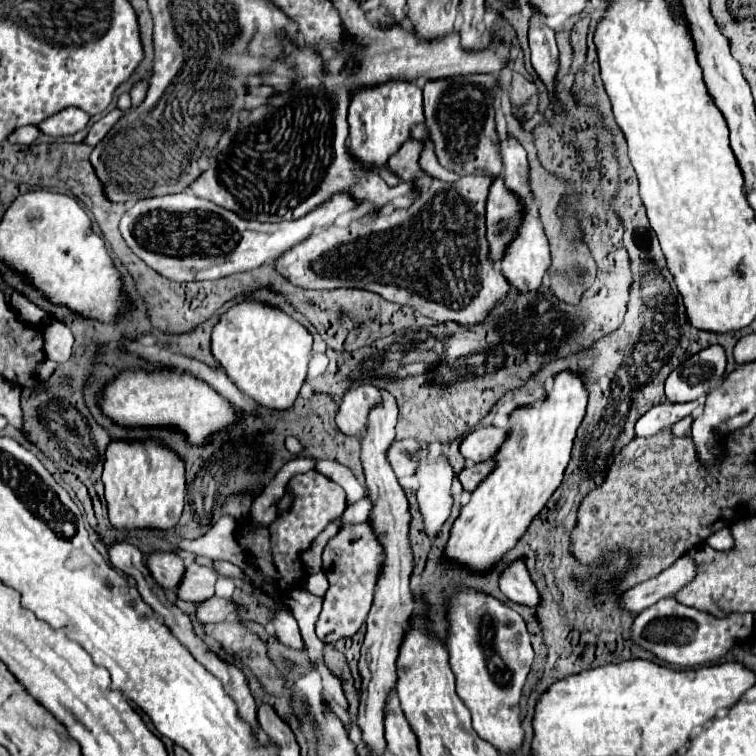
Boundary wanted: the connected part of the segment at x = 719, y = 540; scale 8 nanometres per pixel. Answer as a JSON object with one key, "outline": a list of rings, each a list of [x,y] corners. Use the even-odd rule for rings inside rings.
{"outline":[[[725,527],[717,533],[713,533],[707,539],[707,544],[716,551],[729,551],[733,547],[733,539],[731,539],[731,531]]]}

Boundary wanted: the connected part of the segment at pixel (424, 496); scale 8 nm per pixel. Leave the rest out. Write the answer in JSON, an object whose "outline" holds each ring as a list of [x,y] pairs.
{"outline":[[[421,447],[421,451],[417,451],[413,459],[417,459],[415,477],[419,479],[417,487],[419,511],[423,515],[425,533],[429,535],[431,541],[435,541],[441,533],[443,523],[451,515],[453,507],[451,485],[455,473],[443,455],[433,457],[429,447]]]}

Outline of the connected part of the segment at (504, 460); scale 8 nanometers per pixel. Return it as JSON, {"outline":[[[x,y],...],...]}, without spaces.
{"outline":[[[561,371],[553,379],[553,391],[551,395],[545,393],[541,399],[541,405],[521,405],[511,413],[511,427],[505,443],[497,449],[497,455],[493,457],[495,469],[477,485],[477,489],[471,493],[471,501],[461,509],[459,517],[453,523],[449,543],[445,547],[445,555],[453,559],[455,563],[463,563],[473,571],[487,571],[491,569],[499,557],[509,551],[517,539],[525,533],[531,519],[545,507],[547,499],[553,495],[553,491],[559,487],[565,467],[571,457],[571,447],[575,439],[575,431],[581,425],[581,419],[585,417],[589,391],[585,389],[585,381],[581,373],[575,371]]]}

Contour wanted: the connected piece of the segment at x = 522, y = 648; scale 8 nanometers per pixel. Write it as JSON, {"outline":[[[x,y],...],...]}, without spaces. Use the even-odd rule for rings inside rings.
{"outline":[[[459,587],[445,599],[445,621],[447,621],[447,651],[457,681],[457,695],[463,699],[463,703],[473,715],[473,729],[479,733],[481,739],[489,741],[495,749],[503,753],[519,749],[523,741],[523,729],[519,725],[521,715],[517,705],[521,699],[521,687],[533,663],[533,647],[529,643],[525,621],[503,601],[469,587]]]}

